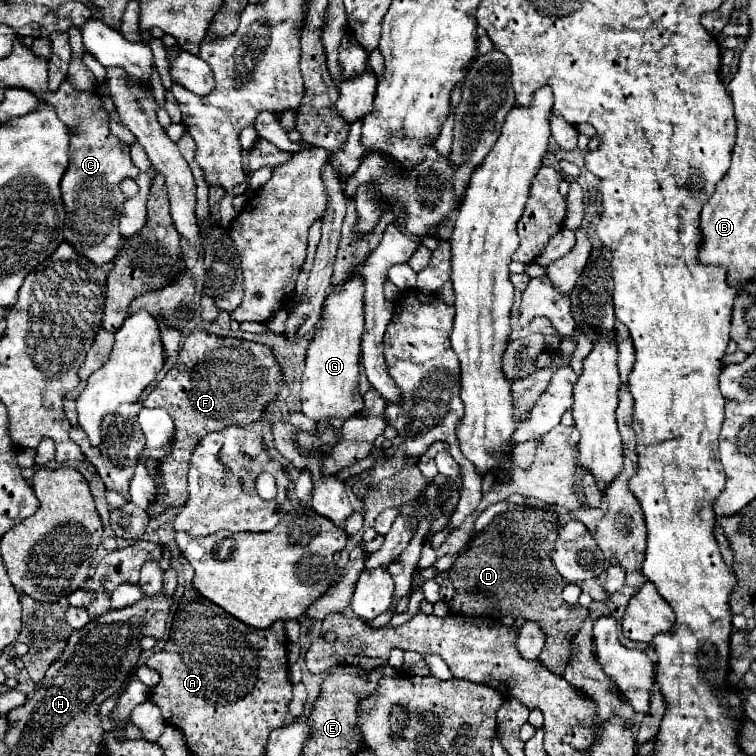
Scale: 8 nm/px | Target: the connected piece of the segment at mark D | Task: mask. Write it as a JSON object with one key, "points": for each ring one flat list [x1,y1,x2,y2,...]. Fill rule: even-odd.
{"points":[[526,507,524,511,494,517,492,525,482,529,452,563,448,573,456,593,448,607,454,615,488,615,494,619,514,615,534,621,546,633,546,645,538,657,540,663,562,675,572,653,572,639,588,617,588,611,580,605,568,605,562,599,566,581,558,577,552,563,556,535,556,513,546,509]]}

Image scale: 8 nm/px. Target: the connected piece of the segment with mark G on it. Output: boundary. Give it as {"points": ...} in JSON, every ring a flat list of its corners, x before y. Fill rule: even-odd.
{"points":[[352,275,350,281,342,285,340,293,334,293,324,303,322,329,312,339,306,353,306,371,302,375,302,413,318,423,362,415,366,411,362,399,354,399,358,391,358,365,360,365,360,339,364,333,364,283,360,275]]}

